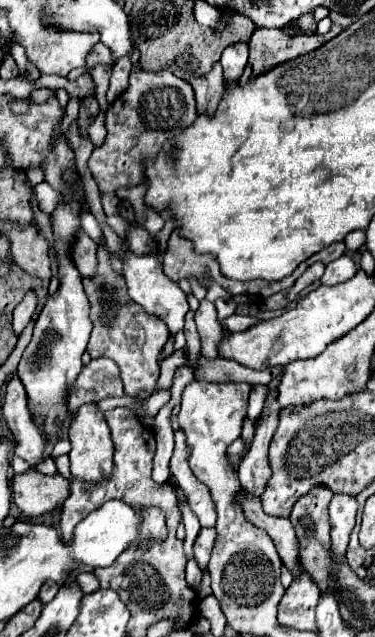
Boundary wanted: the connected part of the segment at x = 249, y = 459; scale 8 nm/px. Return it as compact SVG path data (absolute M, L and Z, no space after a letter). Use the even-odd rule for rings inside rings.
M279 378L269 382L269 396L265 400L265 408L261 412L261 426L255 430L255 438L253 444L249 448L249 452L243 456L241 464L239 464L239 482L241 488L247 496L255 496L259 498L261 492L265 492L267 482L271 478L271 468L269 468L269 460L267 460L267 448L271 442L271 436L277 428L277 412L281 410L281 406L275 400L275 386L279 384Z

